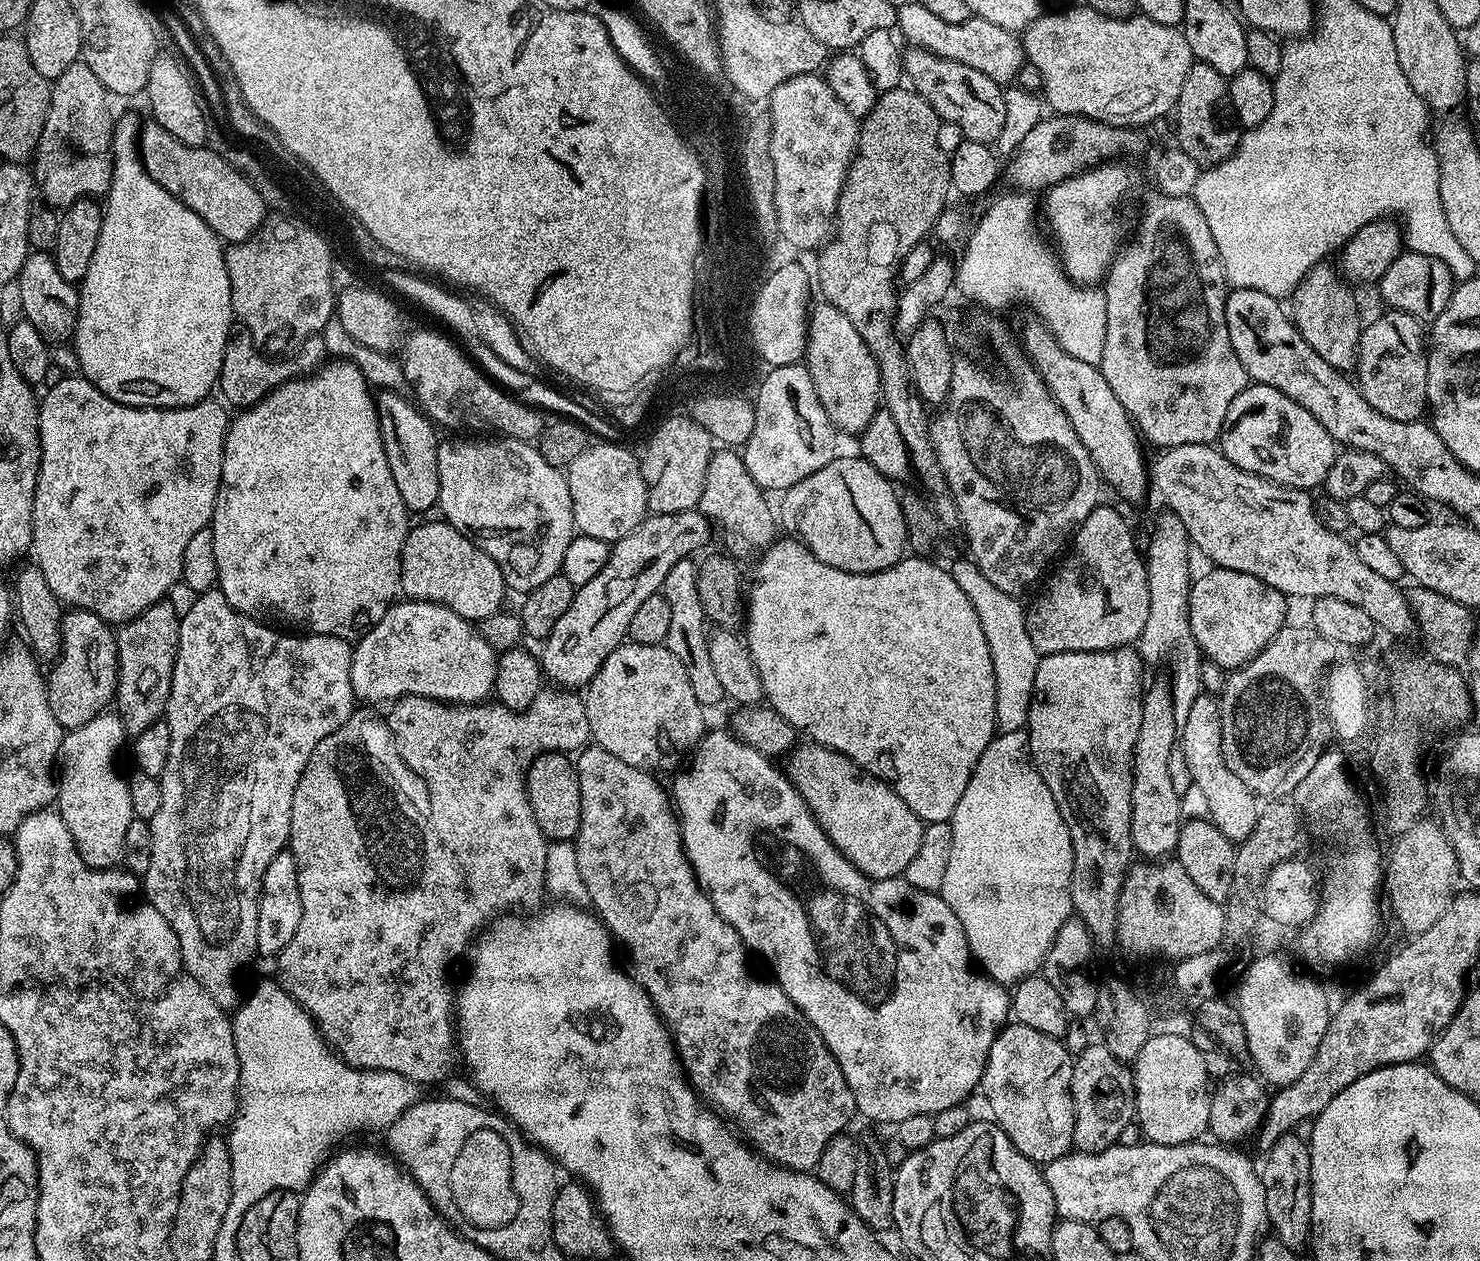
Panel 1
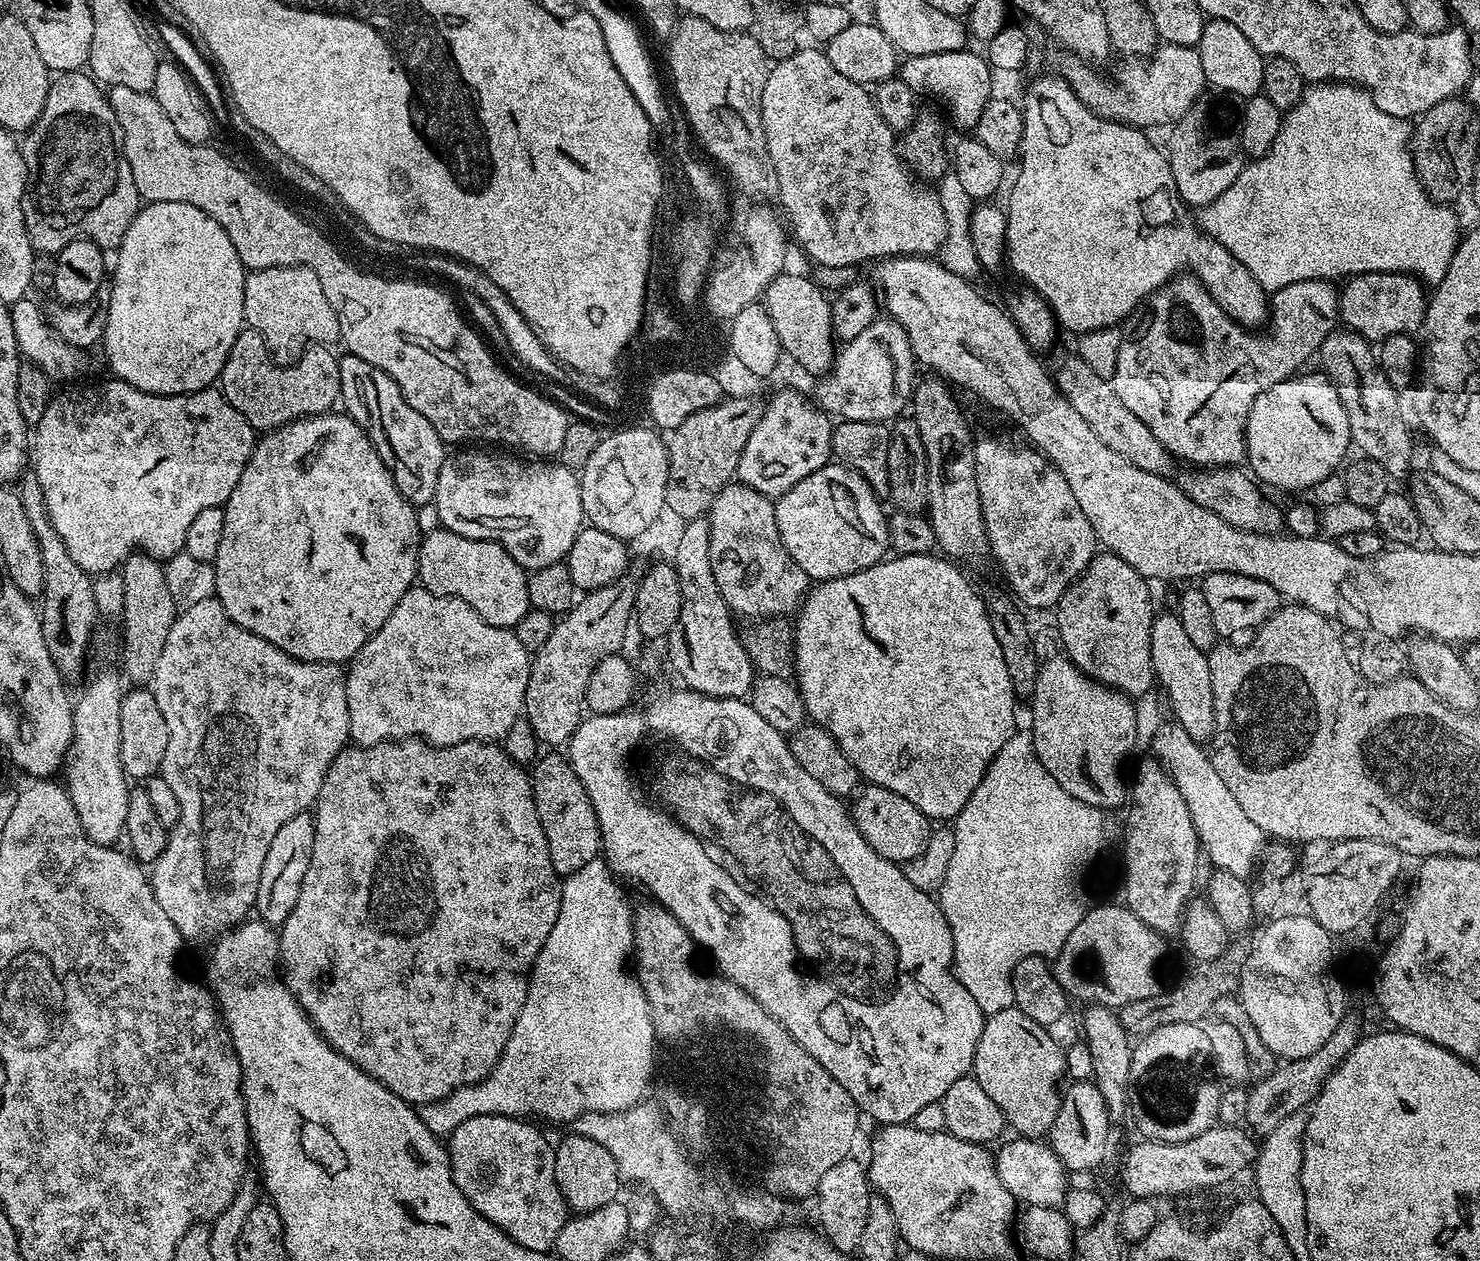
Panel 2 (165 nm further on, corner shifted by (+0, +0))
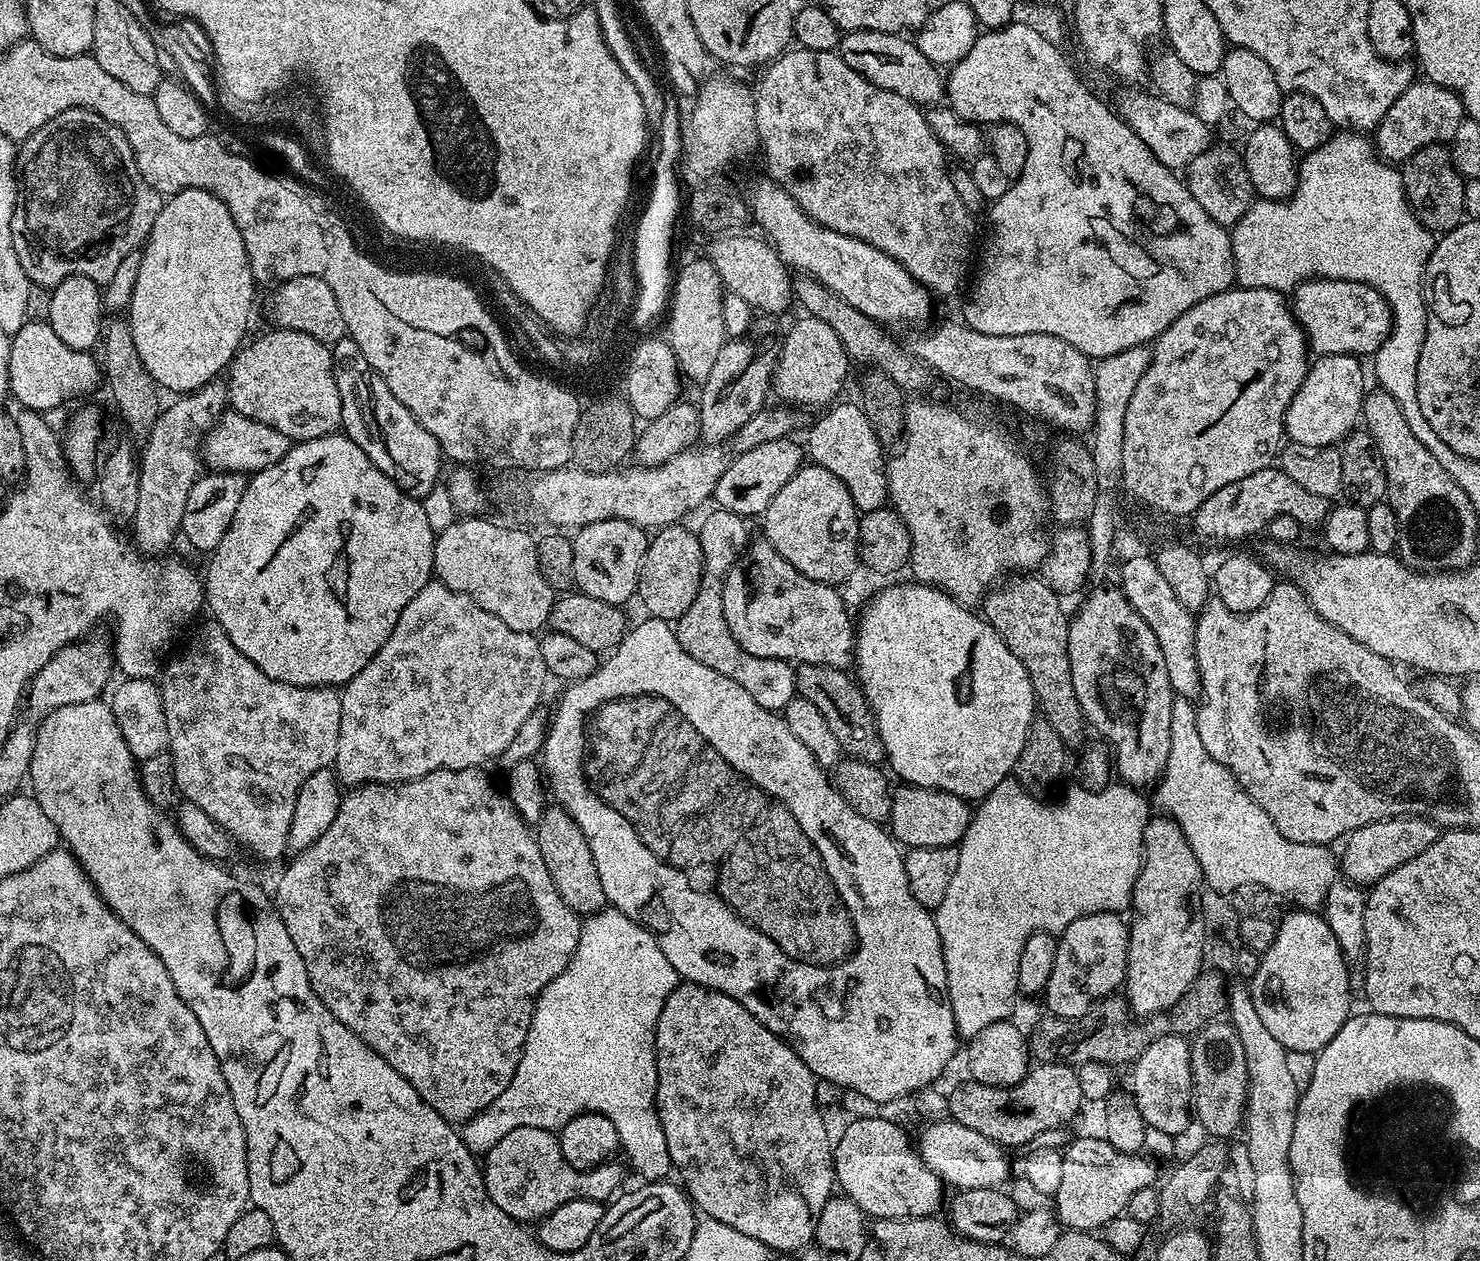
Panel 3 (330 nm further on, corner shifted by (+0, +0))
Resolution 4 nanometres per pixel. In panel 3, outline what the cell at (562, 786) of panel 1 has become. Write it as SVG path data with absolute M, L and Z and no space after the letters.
M559 806L545 808L539 824L535 825L534 835L538 850L542 850L542 862L546 862L546 870L550 870L550 878L554 878L558 894L562 894L562 902L584 918L604 911L608 899L598 878L598 866L594 866L590 854L590 842L586 842L586 834L578 830L578 822L574 822L571 814Z

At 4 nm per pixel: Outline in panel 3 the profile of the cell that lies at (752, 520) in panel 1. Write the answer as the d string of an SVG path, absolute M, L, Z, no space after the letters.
M753 539L743 556L729 570L722 594L722 610L726 614L726 626L734 634L734 642L746 650L767 660L787 660L793 665L825 664L835 668L851 669L854 664L854 620L848 617L848 608L831 584L814 582L803 576L768 540Z

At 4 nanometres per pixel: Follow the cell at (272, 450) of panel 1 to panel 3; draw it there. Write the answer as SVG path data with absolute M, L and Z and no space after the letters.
M333 434L302 440L293 443L286 455L274 466L266 466L266 470L251 473L250 479L245 483L242 502L238 502L238 510L234 510L234 522L230 522L230 530L222 534L222 542L207 557L208 573L203 573L202 583L206 597L206 608L212 611L215 623L228 635L230 642L238 646L262 674L274 678L278 682L286 682L303 688L318 688L321 686L343 686L349 684L382 650L386 638L390 638L390 630L398 622L402 610L410 603L410 598L422 590L428 581L433 579L434 573L434 546L436 545L437 533L430 530L430 521L426 518L426 510L423 503L417 497L407 496L389 476L382 474L374 462L348 436Z

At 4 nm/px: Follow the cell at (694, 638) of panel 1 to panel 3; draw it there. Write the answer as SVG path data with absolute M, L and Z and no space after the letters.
M716 508L701 522L698 527L704 569L702 582L698 590L698 598L694 598L690 610L675 621L676 637L694 658L694 662L702 662L702 666L710 666L710 670L718 670L718 674L726 674L726 678L738 682L758 706L771 712L780 712L797 695L796 668L787 660L767 660L754 654L746 654L738 642L734 642L734 634L730 634L730 626L726 626L726 614L722 610L722 594L728 572L744 555L749 543L748 528L745 517L734 514L725 508Z

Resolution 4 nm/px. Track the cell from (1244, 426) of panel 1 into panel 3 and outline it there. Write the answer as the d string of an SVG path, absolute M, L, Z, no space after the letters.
M1316 356L1284 415L1284 434L1293 444L1331 448L1357 427L1364 410L1364 368L1354 356Z

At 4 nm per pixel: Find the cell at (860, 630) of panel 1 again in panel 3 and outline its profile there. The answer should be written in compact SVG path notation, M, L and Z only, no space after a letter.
M907 582L908 584L892 584L889 588L884 588L872 601L868 604L868 609L861 614L860 620L858 616L858 627L854 632L854 676L858 681L860 688L864 691L864 697L866 702L870 707L872 707L872 713L876 719L876 729L880 735L880 741L884 747L884 760L886 761L887 767L890 769L892 767L891 775L893 777L901 776L903 783L905 785L914 788L933 788L939 792L949 792L954 794L958 798L969 802L979 802L984 799L984 797L990 795L990 793L995 790L996 787L1002 781L1009 779L1013 775L1016 763L1018 762L1018 754L1022 754L1022 746L1026 746L1026 734L1030 730L1032 721L1037 719L1038 709L1036 706L1036 695L1034 694L1034 686L1030 682L1030 674L1026 674L1026 666L1022 666L1022 662L1018 662L1018 658L1014 658L1014 654L1010 654L1010 646L1006 646L1006 642L1002 642L1002 638L996 631L989 626L987 620L984 619L983 615L977 614L976 616L971 607L965 606L958 603L953 596L948 596L946 593L940 591L938 588L933 588L930 584L917 584L915 582Z

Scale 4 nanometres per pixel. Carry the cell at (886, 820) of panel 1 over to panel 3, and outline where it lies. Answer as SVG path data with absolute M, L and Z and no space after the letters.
M900 786L892 793L890 835L905 849L956 846L966 834L972 822L972 814L973 809L969 801L949 792L939 792L933 788Z

